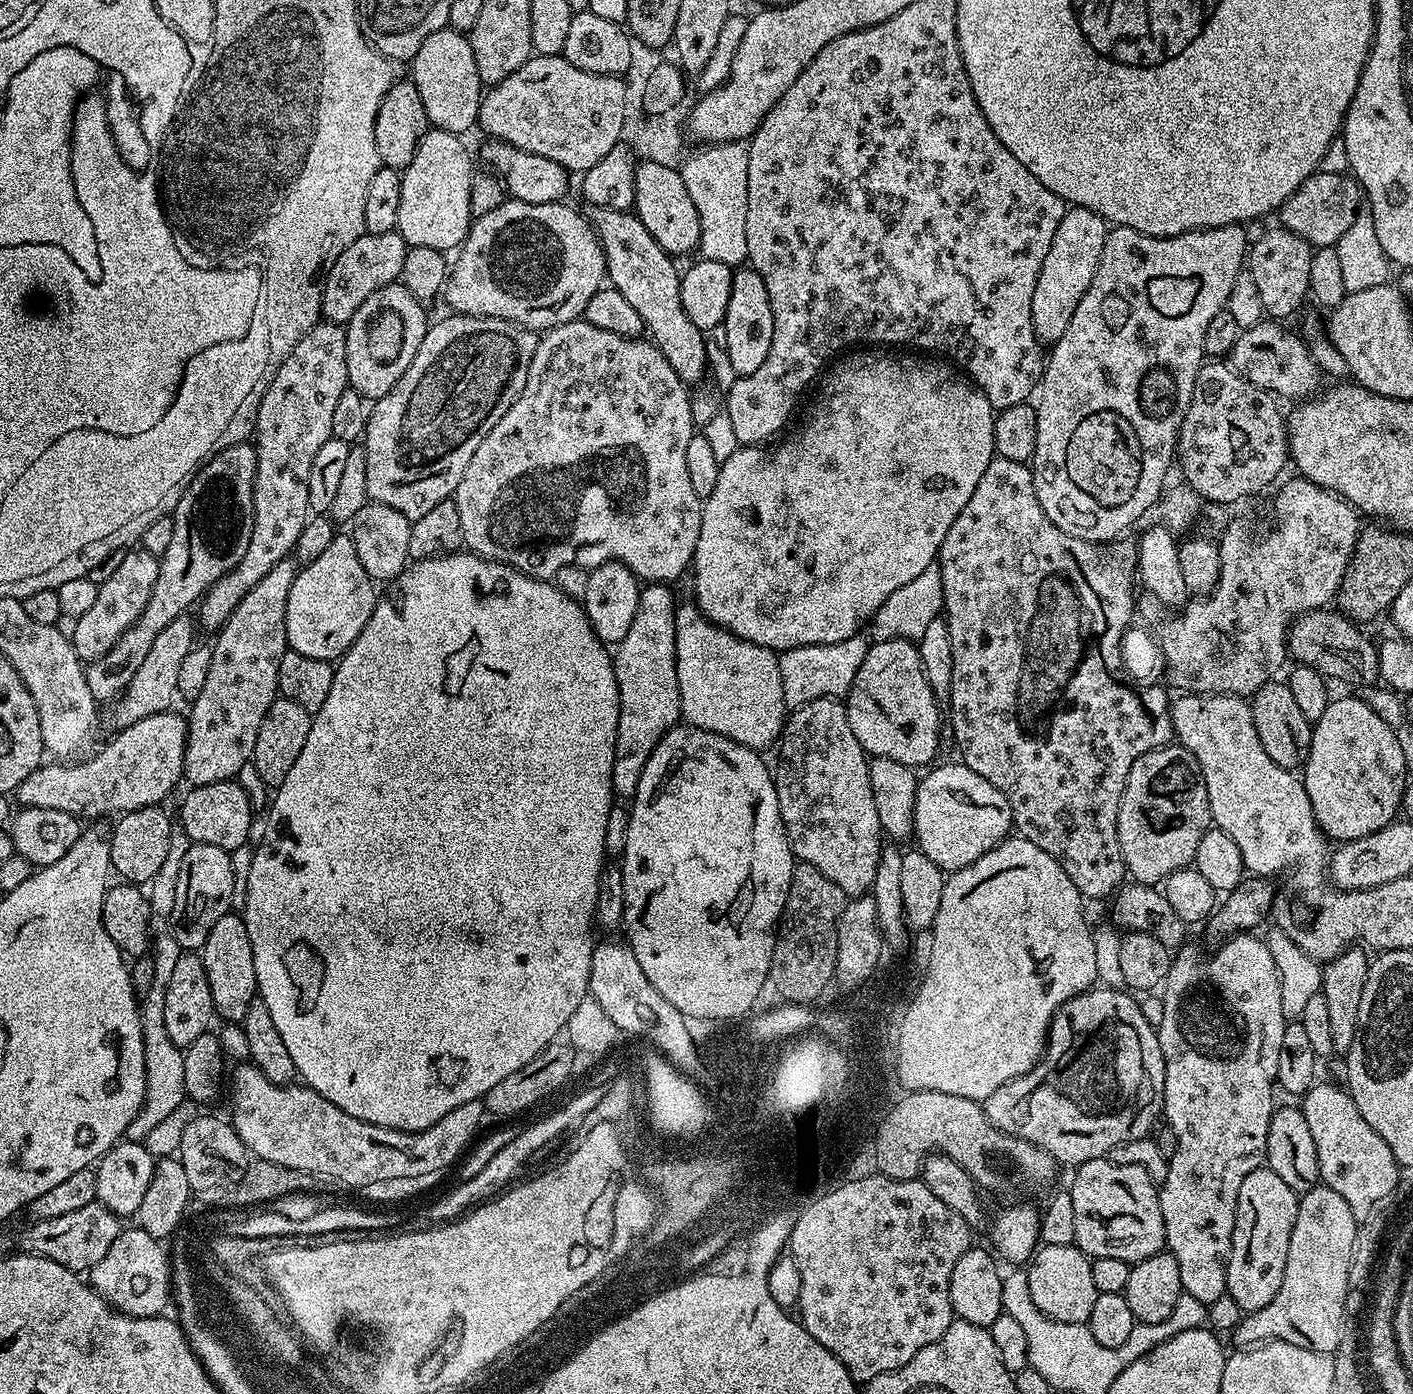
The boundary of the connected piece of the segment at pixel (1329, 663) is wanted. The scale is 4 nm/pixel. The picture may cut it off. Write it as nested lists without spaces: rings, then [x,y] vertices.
[[[1313,610],[1292,621],[1286,633],[1286,648],[1293,661],[1318,670],[1325,678],[1342,678],[1350,686],[1376,684],[1380,680],[1380,654],[1357,625],[1339,611]]]

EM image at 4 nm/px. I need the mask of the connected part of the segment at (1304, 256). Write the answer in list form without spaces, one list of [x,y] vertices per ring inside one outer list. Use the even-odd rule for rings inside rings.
[[[1275,227],[1251,241],[1246,257],[1246,271],[1254,274],[1265,317],[1284,322],[1287,321],[1287,316],[1292,316],[1299,310],[1304,299],[1309,299],[1310,262],[1314,249],[1289,228]]]

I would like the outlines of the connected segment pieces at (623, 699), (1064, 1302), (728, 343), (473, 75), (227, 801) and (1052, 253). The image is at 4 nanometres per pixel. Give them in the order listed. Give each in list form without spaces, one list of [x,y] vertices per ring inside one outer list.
[[[645,583],[640,590],[634,622],[622,642],[615,645],[616,685],[620,699],[616,731],[616,761],[612,790],[617,797],[636,795],[642,770],[658,742],[681,723],[680,691],[676,669],[676,610],[678,599],[668,584]]]
[[[1075,1244],[1066,1246],[1037,1247],[1030,1263],[1027,1265],[1030,1282],[1030,1298],[1034,1298],[1034,1306],[1042,1310],[1050,1318],[1067,1324],[1087,1324],[1090,1310],[1094,1310],[1097,1298],[1094,1278],[1090,1274],[1092,1260],[1081,1252]]]
[[[741,266],[732,274],[730,290],[730,306],[726,306],[726,318],[722,325],[724,332],[724,348],[728,351],[728,364],[736,376],[749,376],[766,362],[766,354],[770,354],[770,342],[774,338],[774,314],[770,310],[770,294],[766,294],[766,282],[750,266]]]
[[[447,26],[439,28],[418,46],[418,54],[412,57],[410,67],[410,79],[418,94],[422,94],[422,106],[426,106],[431,127],[464,134],[471,124],[473,127],[479,121],[482,85],[478,66],[474,66],[472,42],[465,33]]]
[[[236,778],[222,782],[198,784],[187,789],[184,801],[180,804],[179,827],[183,828],[193,844],[218,846],[228,853],[236,847],[249,843],[248,835],[252,832],[252,813],[254,807],[251,798]]]
[[[1075,206],[1069,207],[1062,222],[1058,222],[1054,242],[1050,242],[1042,270],[1038,270],[1038,282],[1034,282],[1034,298],[1030,302],[1034,334],[1041,345],[1056,344],[1058,338],[1066,334],[1066,326],[1070,326],[1070,318],[1074,310],[1078,310],[1078,302],[1082,302],[1082,294],[1086,294],[1088,283],[1094,278],[1109,231],[1109,225],[1101,216]]]

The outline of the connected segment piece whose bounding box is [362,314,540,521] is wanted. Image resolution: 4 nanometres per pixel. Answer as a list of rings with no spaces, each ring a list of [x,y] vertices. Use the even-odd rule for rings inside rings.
[[[448,314],[445,320],[440,320],[437,324],[435,321],[422,338],[422,346],[418,346],[418,354],[414,354],[414,362],[410,362],[406,374],[402,374],[402,378],[398,378],[395,386],[372,405],[372,413],[362,437],[369,501],[390,506],[398,510],[398,514],[402,514],[407,520],[413,521],[422,518],[422,514],[427,514],[433,506],[438,506],[438,502],[455,497],[458,482],[462,482],[466,466],[470,466],[470,458],[474,458],[474,450],[482,446],[482,438],[486,438],[486,434],[490,434],[490,430],[498,426],[502,414],[506,414],[506,410],[510,410],[510,406],[514,406],[514,402],[522,394],[522,386],[526,386],[526,374],[530,370],[530,362],[534,358],[534,350],[539,341],[540,336],[531,332],[529,328],[519,328],[508,320],[492,320],[489,316]]]

